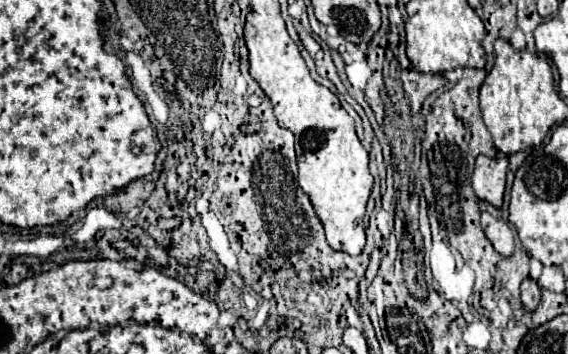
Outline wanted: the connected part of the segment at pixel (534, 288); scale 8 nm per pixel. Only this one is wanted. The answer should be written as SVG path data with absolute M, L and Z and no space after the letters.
M524 279L520 289L522 289L520 301L522 301L524 309L534 311L538 307L538 303L540 303L540 287L538 287L538 283L532 281L532 279Z

